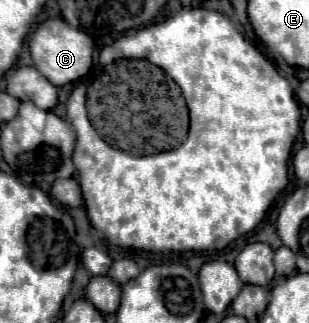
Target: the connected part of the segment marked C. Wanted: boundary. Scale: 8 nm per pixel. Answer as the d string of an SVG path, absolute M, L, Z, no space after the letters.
M60 17L46 19L30 37L28 47L30 47L30 55L36 69L40 69L40 73L44 73L44 77L48 77L48 81L52 81L52 85L56 87L78 81L90 71L92 47L94 47L92 39L84 31L74 29Z

